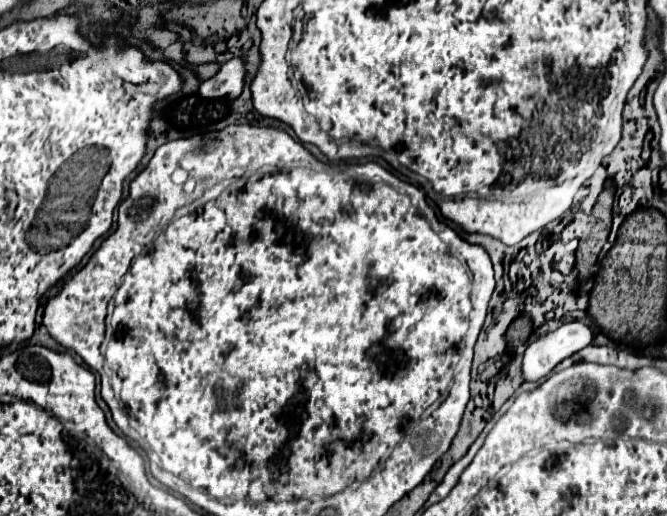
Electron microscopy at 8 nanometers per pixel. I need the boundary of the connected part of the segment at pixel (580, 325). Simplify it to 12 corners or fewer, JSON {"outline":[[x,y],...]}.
{"outline":[[584,322],[562,324],[524,352],[524,380],[540,380],[592,344]]}

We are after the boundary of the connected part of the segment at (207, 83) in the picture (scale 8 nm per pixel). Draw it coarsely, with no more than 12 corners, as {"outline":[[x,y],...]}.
{"outline":[[232,58],[198,88],[206,100],[236,100],[244,60]]}

